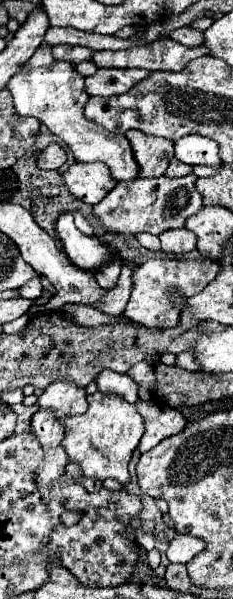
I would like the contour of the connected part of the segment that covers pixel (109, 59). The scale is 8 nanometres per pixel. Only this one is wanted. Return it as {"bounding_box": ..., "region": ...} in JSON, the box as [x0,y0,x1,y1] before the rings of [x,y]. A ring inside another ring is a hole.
{"bounding_box":[92,38,208,72],"region":[[[162,38],[152,44],[134,46],[128,50],[98,50],[92,62],[98,68],[144,68],[144,70],[172,70],[178,72],[194,58],[208,54],[206,46],[188,48],[172,38]]]}

